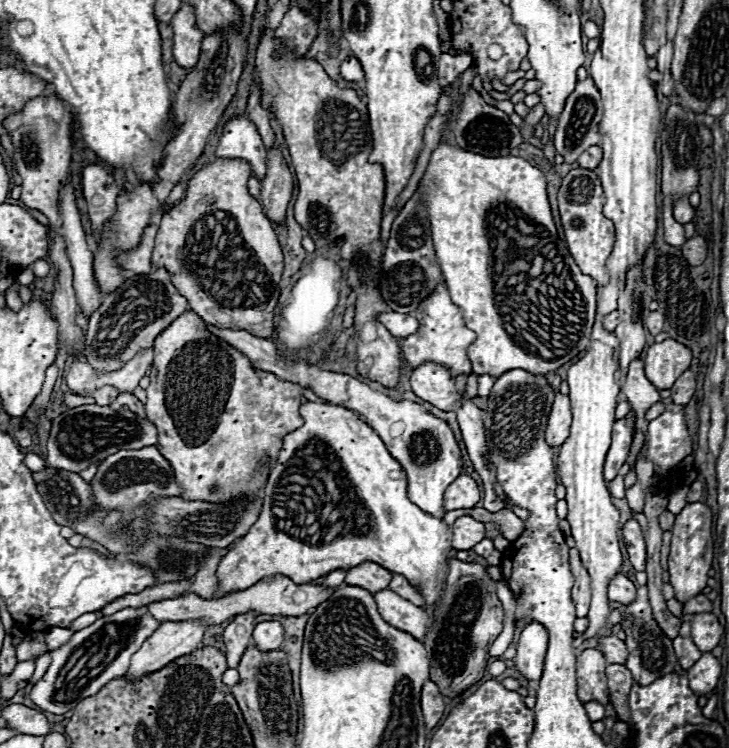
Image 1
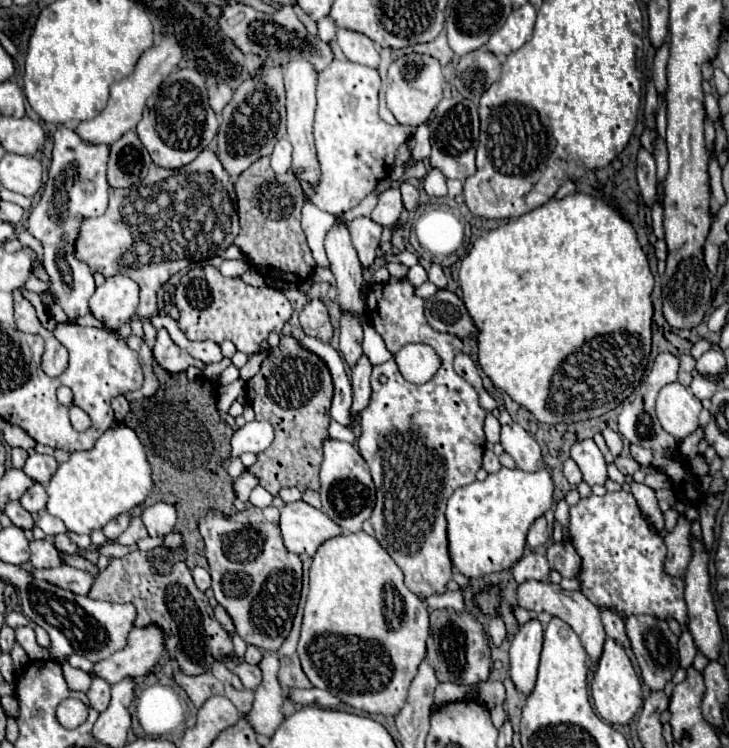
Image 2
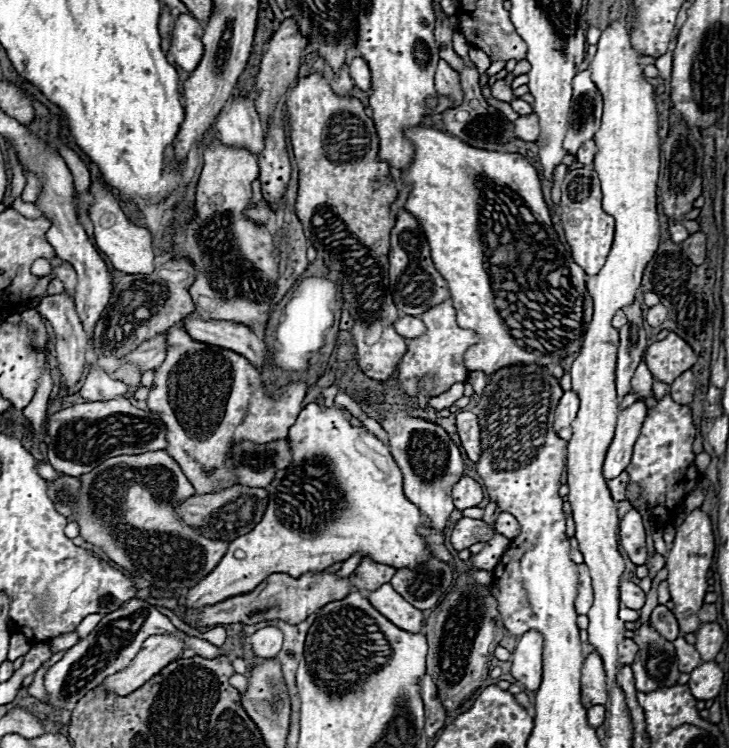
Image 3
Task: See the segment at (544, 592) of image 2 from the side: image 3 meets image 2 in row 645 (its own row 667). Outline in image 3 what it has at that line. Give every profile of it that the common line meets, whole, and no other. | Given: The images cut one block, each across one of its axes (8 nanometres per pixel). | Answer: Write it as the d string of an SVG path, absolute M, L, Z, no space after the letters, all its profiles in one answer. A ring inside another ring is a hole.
M590 652L582 666L582 704L586 708L608 702L606 674L598 652Z

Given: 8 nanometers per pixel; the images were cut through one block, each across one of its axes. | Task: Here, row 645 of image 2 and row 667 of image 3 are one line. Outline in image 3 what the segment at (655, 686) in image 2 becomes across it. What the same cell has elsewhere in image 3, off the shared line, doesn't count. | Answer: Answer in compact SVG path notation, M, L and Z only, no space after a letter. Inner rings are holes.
M638 618L634 624L638 624L632 630L634 632L632 640L638 644L638 654L636 654L634 662L632 662L632 672L634 672L634 678L636 678L636 688L640 692L652 692L658 686L674 686L676 680L678 680L680 670L678 670L678 658L674 658L676 652L674 652L672 642L662 638L660 632L650 626L650 622L642 622Z

